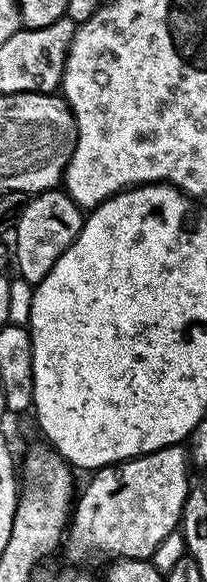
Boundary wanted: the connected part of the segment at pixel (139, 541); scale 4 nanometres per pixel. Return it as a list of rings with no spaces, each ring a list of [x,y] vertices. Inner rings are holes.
[[[184,446],[164,447],[153,451],[150,455],[136,455],[134,459],[126,459],[124,463],[113,463],[110,467],[98,467],[92,472],[93,480],[85,487],[85,492],[78,494],[75,499],[75,506],[71,511],[71,522],[67,527],[67,539],[69,543],[69,555],[73,559],[85,559],[88,555],[102,555],[105,561],[116,561],[118,559],[148,559],[152,560],[155,549],[159,549],[159,541],[167,537],[172,531],[178,530],[181,516],[185,513],[185,501],[191,490],[191,460],[188,450]]]

